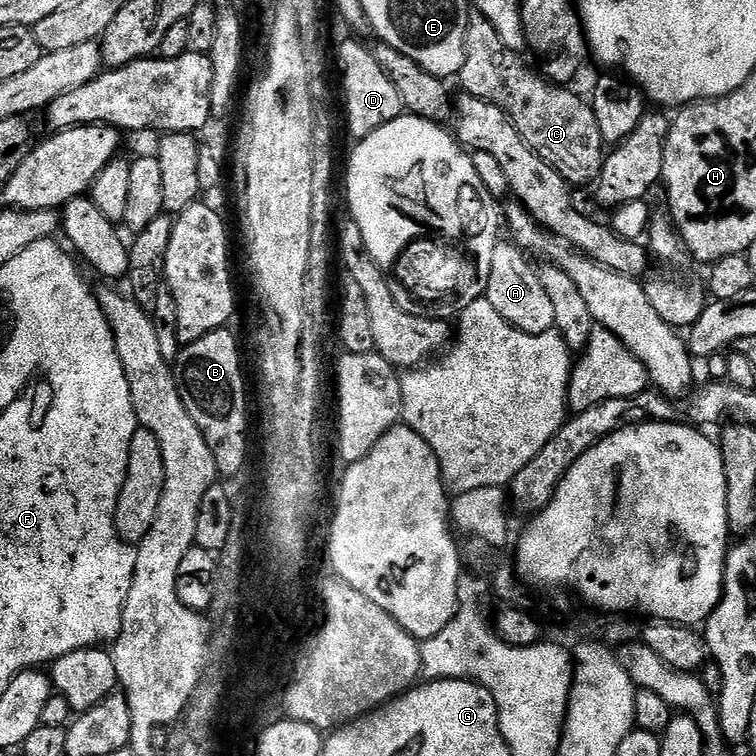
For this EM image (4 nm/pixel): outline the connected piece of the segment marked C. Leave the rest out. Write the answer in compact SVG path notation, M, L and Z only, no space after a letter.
M473 11L468 17L468 29L466 30L466 58L462 62L462 70L458 77L463 91L474 98L482 98L498 110L502 110L510 118L510 122L522 134L526 146L538 154L562 178L567 180L572 186L592 186L600 179L600 171L603 170L604 157L606 155L606 145L602 138L602 130L598 130L598 118L594 118L594 110L587 99L575 96L568 86L557 86L547 79L541 78L535 71L531 72L523 64L521 53L510 50L506 42L502 42L502 37L494 26L490 26L490 18L486 18L481 12Z

